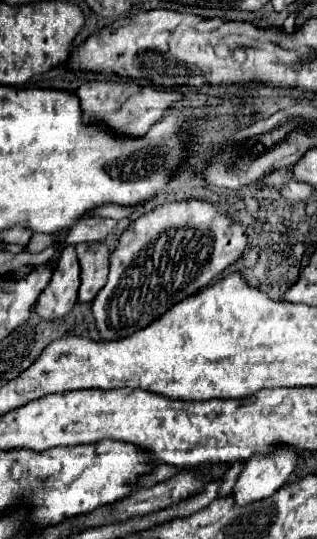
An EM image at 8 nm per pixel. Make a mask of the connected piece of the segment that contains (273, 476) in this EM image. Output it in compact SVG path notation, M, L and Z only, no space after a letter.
M273 448L269 456L251 456L233 486L233 498L237 504L249 504L277 492L289 478L297 464L297 452L293 448Z

